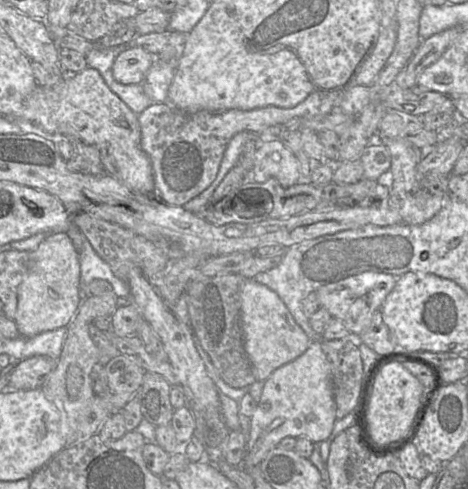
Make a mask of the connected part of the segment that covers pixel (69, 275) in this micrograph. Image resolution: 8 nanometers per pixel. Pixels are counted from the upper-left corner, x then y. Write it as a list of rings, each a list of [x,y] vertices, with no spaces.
[[[50,233],[30,253],[27,271],[18,287],[14,321],[20,336],[65,328],[80,304],[80,262],[75,244],[67,233]]]

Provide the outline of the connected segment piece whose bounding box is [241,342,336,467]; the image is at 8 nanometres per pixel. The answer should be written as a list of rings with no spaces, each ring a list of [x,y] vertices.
[[[310,342],[301,356],[277,368],[264,381],[261,397],[250,417],[250,433],[241,467],[258,466],[266,454],[285,437],[304,437],[312,443],[320,443],[331,435],[336,422],[334,376],[332,365],[327,364],[319,345],[319,342]]]

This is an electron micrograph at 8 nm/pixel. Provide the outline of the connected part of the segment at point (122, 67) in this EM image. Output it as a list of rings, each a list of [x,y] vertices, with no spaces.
[[[125,47],[113,63],[114,79],[126,85],[141,84],[153,62],[152,56],[140,47]]]

